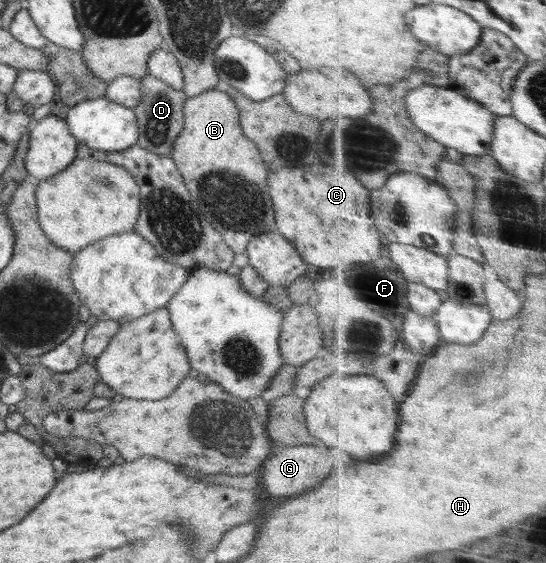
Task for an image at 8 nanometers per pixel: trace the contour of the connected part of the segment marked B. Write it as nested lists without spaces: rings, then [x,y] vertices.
[[[222,86],[188,97],[183,106],[184,128],[174,141],[171,159],[176,163],[192,200],[198,204],[234,254],[247,252],[250,239],[277,226],[268,194],[268,170],[256,145],[244,136],[239,110]]]

